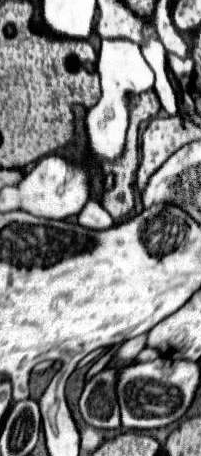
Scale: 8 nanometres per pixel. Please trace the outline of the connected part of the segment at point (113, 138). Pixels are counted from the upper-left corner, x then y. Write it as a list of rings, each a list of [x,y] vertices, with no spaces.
[[[102,40],[102,68],[100,68],[100,82],[102,82],[102,98],[100,102],[88,110],[86,114],[86,130],[90,140],[90,154],[106,160],[116,160],[126,142],[126,128],[128,128],[128,98],[126,92],[140,94],[144,90],[150,90],[154,86],[154,72],[146,64],[140,46],[132,40]]]

